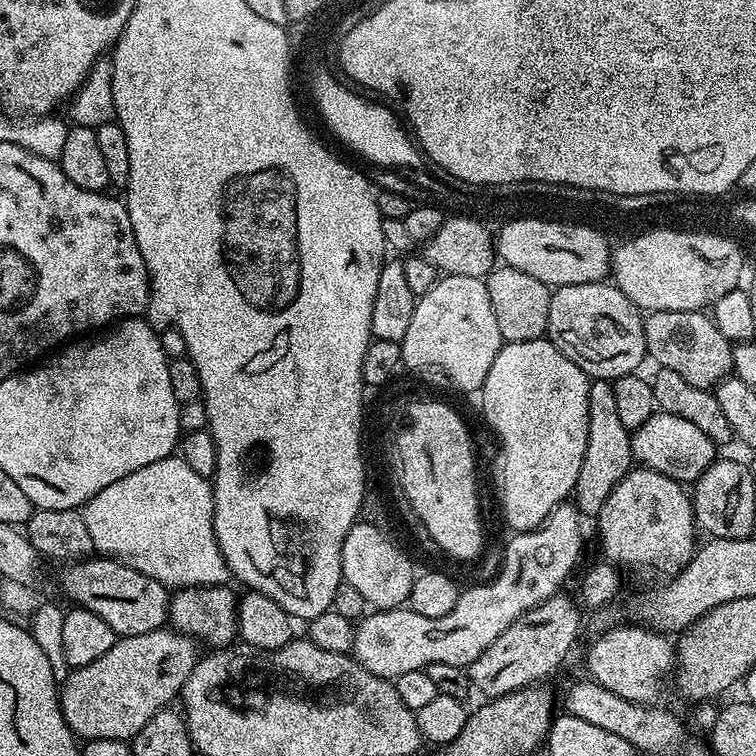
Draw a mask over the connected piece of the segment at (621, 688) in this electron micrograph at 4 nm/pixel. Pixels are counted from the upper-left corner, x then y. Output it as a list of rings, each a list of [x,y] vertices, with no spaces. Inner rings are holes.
[[[624,624],[621,628],[613,626],[599,633],[600,637],[588,648],[587,675],[606,686],[606,690],[614,690],[618,698],[656,706],[661,703],[664,679],[667,676],[669,679],[677,667],[678,648],[673,641],[672,644],[668,641],[665,633],[632,624]]]

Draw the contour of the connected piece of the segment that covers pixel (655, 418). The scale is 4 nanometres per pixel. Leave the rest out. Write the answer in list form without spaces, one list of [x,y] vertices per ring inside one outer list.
[[[658,410],[632,432],[632,455],[637,465],[658,470],[658,474],[666,474],[671,480],[678,480],[688,486],[717,460],[718,446],[706,438],[698,426],[686,422],[686,418]]]

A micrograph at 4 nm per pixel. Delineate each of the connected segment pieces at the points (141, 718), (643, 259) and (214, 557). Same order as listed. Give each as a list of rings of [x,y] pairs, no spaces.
[[[167,627],[156,628],[150,634],[122,636],[117,638],[114,646],[102,654],[102,658],[94,658],[90,666],[82,666],[69,671],[68,677],[59,685],[60,709],[66,718],[66,726],[70,726],[73,736],[81,741],[110,738],[111,740],[131,741],[133,736],[164,708],[169,707],[172,699],[179,697],[184,691],[186,678],[194,670],[198,659],[197,641],[180,632]]]
[[[656,232],[656,236],[645,236],[644,240],[636,240],[636,243],[628,244],[619,252],[613,252],[610,272],[616,287],[645,313],[662,310],[699,312],[722,298],[722,294],[730,294],[730,290],[741,283],[740,271],[744,268],[744,256],[731,239],[736,241],[728,234],[721,239],[713,239],[712,236],[676,236],[672,232]]]
[[[179,454],[150,462],[150,466],[142,466],[142,470],[134,470],[134,474],[118,478],[118,482],[106,486],[106,490],[98,490],[98,494],[88,500],[82,511],[86,530],[90,530],[90,542],[101,557],[122,562],[138,570],[138,574],[146,574],[146,578],[162,582],[169,590],[219,588],[229,583],[228,563],[214,534],[211,479],[190,470]]]

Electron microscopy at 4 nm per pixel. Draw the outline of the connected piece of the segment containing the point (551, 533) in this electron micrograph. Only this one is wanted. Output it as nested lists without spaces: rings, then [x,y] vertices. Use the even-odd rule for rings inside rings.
[[[565,502],[558,505],[539,528],[532,532],[515,533],[511,537],[513,540],[504,548],[500,573],[485,584],[476,584],[473,588],[465,587],[454,610],[450,610],[450,614],[442,614],[442,618],[425,618],[422,614],[414,614],[414,610],[407,606],[385,608],[365,615],[355,625],[356,636],[352,639],[351,655],[366,670],[385,678],[395,678],[419,668],[426,670],[434,662],[446,662],[446,666],[467,669],[500,634],[518,618],[522,618],[522,614],[536,608],[543,600],[549,600],[563,589],[560,587],[575,570],[576,563],[580,560],[580,551],[584,548],[584,528],[580,525],[580,520],[582,521],[582,513],[575,503]]]

